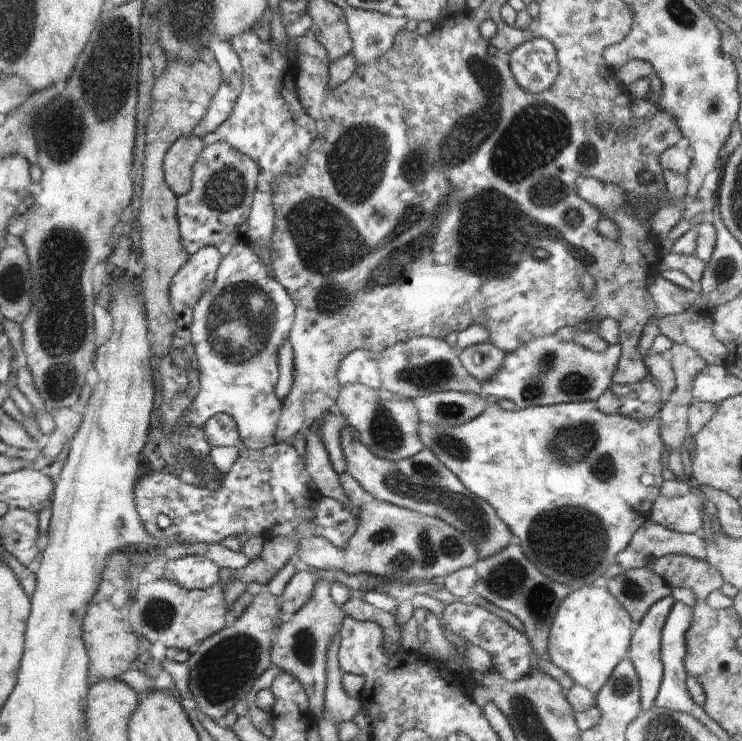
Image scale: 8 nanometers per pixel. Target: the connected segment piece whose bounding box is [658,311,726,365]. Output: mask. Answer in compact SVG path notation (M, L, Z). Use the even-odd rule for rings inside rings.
M692 311L660 317L660 334L674 343L686 343L707 365L722 365L726 347L713 333L712 318Z

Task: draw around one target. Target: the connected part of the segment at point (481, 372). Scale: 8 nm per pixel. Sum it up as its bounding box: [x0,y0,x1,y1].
[458,342,506,384]

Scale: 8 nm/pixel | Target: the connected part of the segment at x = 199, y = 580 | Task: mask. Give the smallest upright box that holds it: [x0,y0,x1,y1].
[163,555,220,589]

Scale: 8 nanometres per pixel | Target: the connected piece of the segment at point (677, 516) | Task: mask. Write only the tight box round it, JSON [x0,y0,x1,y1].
[650,493,703,534]

